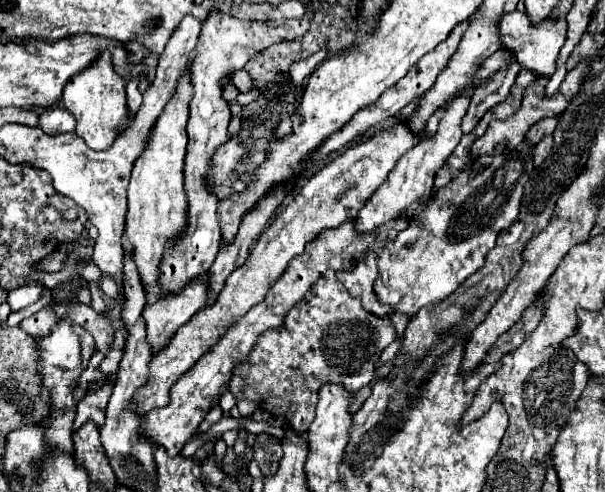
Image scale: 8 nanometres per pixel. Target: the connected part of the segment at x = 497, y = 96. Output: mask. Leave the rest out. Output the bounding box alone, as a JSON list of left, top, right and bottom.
[462,63,520,133]

